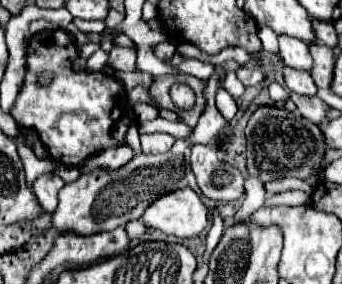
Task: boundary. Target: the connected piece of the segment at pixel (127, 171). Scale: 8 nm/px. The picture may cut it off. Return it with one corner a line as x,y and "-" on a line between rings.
218,68
208,80
208,88
206,88
208,104
206,104
204,114
200,116
192,134
176,140
174,146
170,148
170,152
140,154
140,156
134,156
126,166
122,166
116,172
98,172
96,170
90,174
82,174
72,184
66,184
58,194
60,204
58,204
56,212
52,214
52,228
56,230
56,234
96,234
102,230
114,230
118,226
126,226
132,220
138,220
156,198
160,198
172,190
190,186
192,190
196,190
200,194
196,180
190,178
188,154
194,144
210,144
212,138
216,138
218,132
228,126
228,120
218,112
218,108
214,104
214,94
220,86
220,80
222,80
222,70

